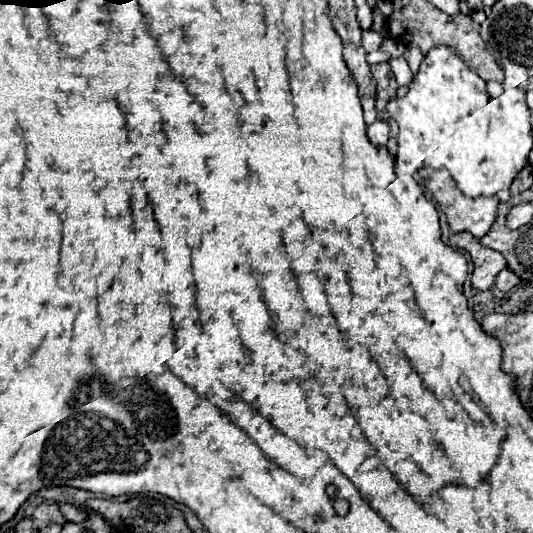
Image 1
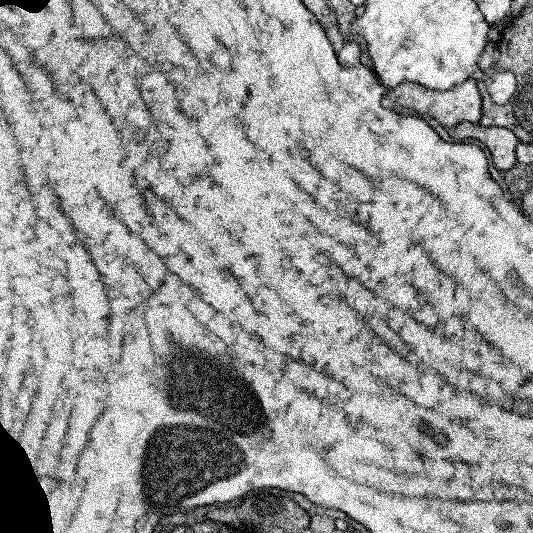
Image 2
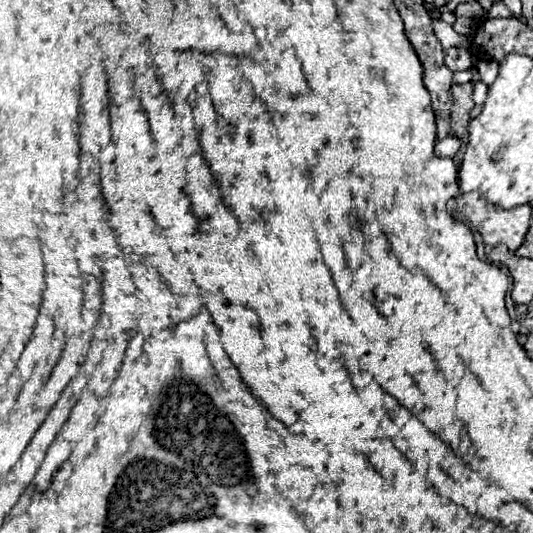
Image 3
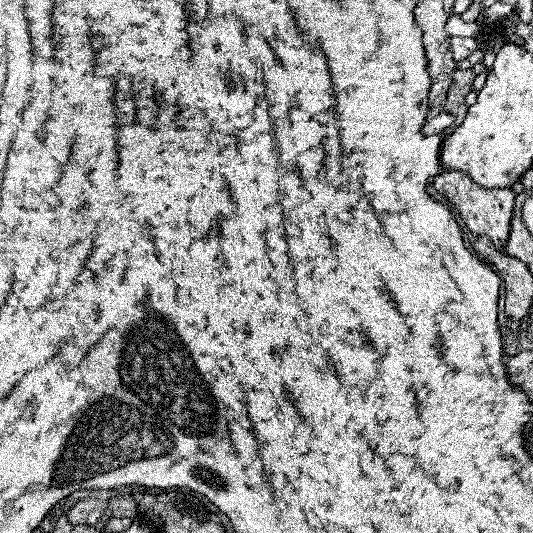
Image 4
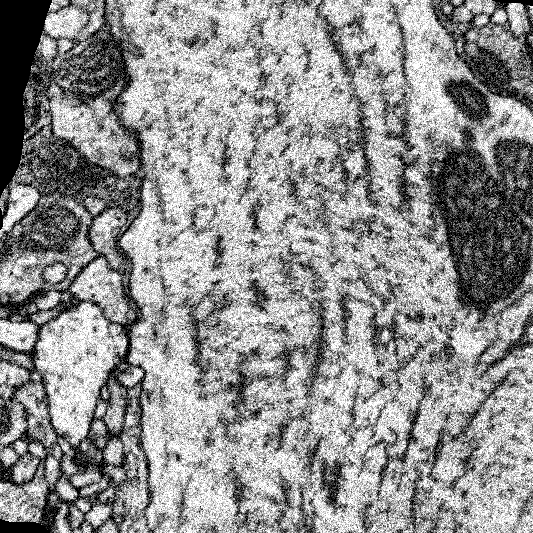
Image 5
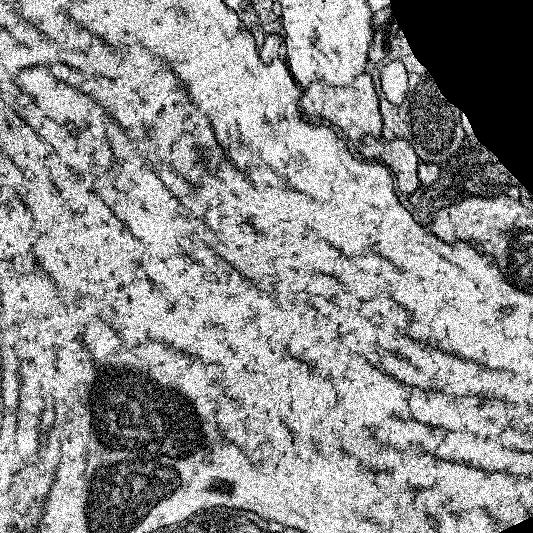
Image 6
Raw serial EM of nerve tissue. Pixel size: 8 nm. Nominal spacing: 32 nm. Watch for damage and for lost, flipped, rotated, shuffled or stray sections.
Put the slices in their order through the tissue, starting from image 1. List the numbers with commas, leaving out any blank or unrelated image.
1, 2, 3, 6, 4, 5

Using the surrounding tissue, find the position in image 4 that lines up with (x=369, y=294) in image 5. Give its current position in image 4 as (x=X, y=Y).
(x=244, y=245)

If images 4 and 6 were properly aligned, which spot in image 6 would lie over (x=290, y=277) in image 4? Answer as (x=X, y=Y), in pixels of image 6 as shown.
(x=224, y=263)

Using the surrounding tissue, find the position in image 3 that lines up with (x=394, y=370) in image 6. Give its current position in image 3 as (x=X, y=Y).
(x=433, y=481)

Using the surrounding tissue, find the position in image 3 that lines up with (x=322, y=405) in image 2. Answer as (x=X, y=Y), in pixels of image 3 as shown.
(x=318, y=480)

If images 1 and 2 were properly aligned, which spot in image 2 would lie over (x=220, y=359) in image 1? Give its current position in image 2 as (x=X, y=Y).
(x=284, y=334)

